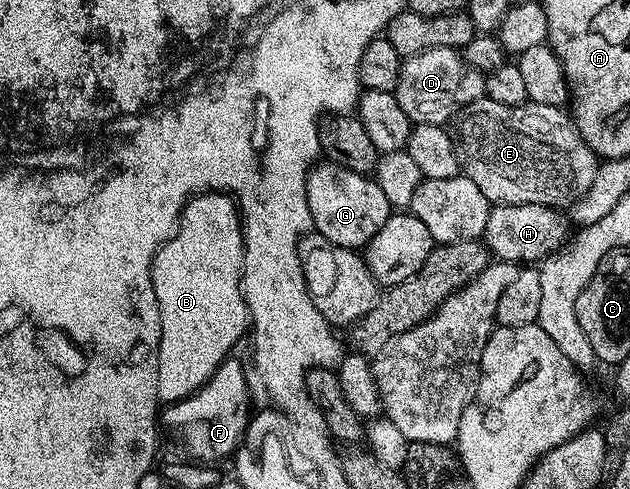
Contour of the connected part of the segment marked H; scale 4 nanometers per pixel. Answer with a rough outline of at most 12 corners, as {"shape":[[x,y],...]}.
{"shape":[[492,205],[482,241],[498,261],[539,264],[568,245],[553,206]]}

